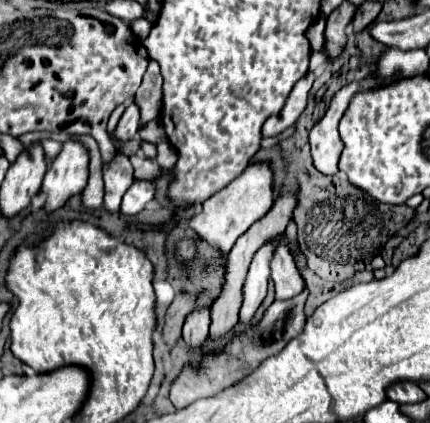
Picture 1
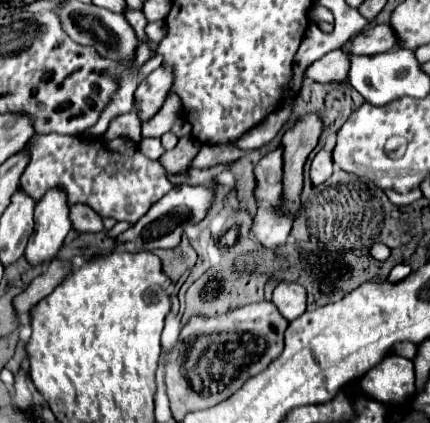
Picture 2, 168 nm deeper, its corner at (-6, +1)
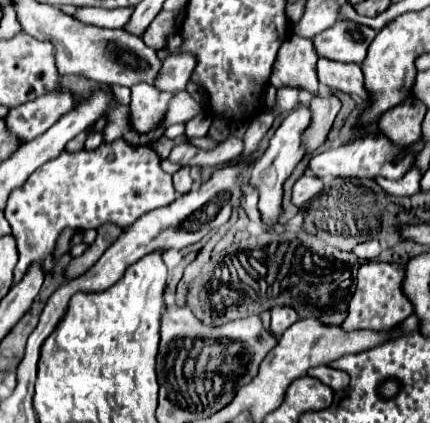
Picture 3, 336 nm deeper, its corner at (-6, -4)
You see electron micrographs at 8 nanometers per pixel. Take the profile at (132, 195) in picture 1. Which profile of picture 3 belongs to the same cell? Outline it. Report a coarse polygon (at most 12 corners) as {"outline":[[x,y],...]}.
{"outline":[[148,146],[64,150],[4,210],[20,260],[54,268],[64,228],[114,224],[176,198]]}

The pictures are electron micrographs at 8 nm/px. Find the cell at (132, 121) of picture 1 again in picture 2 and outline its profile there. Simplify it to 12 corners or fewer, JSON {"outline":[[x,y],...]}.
{"outline":[[168,65],[152,71],[136,89],[138,117],[150,119],[172,87]]}

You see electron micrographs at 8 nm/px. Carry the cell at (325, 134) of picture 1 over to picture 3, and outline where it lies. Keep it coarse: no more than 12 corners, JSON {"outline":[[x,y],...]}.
{"outline":[[312,172],[294,184],[292,202],[306,204],[324,188]]}

